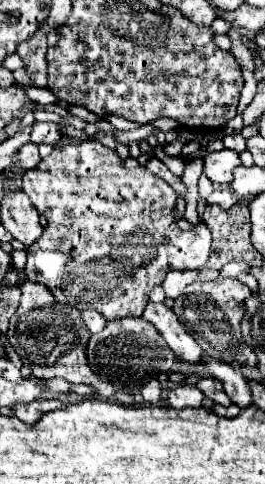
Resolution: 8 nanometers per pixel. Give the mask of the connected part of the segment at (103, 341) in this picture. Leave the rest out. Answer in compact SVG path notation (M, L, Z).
M115 319L109 321L101 333L91 335L87 343L87 359L101 381L111 383L115 391L135 395L157 375L157 367L165 367L167 345L159 331L145 319Z

